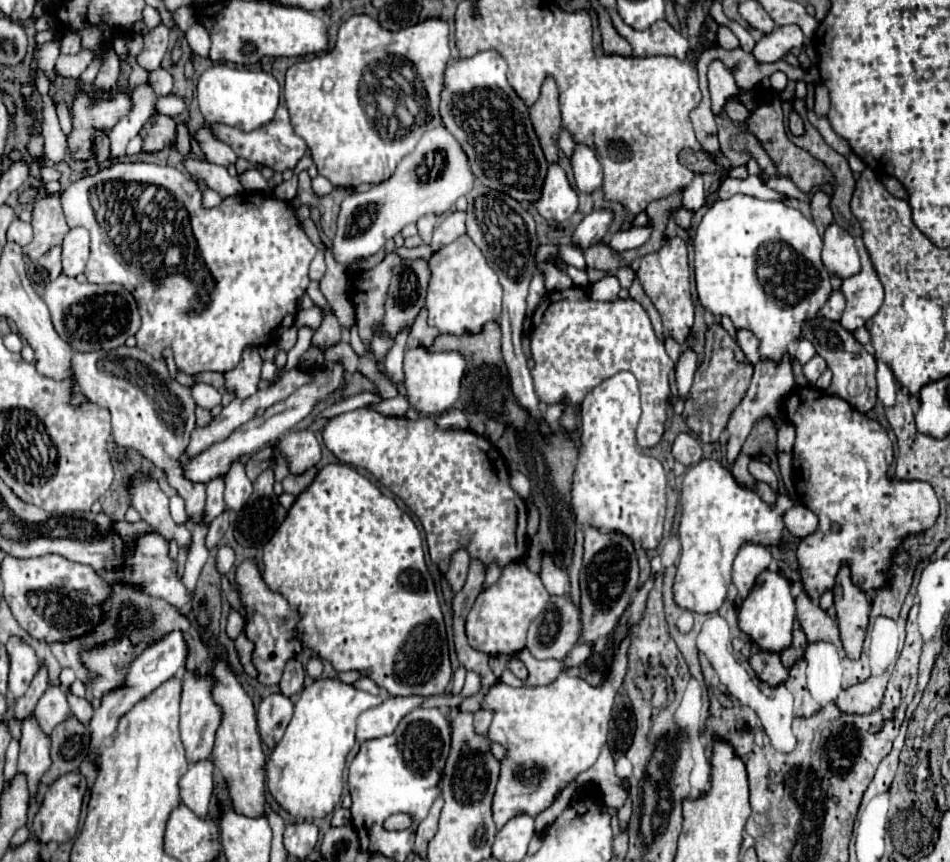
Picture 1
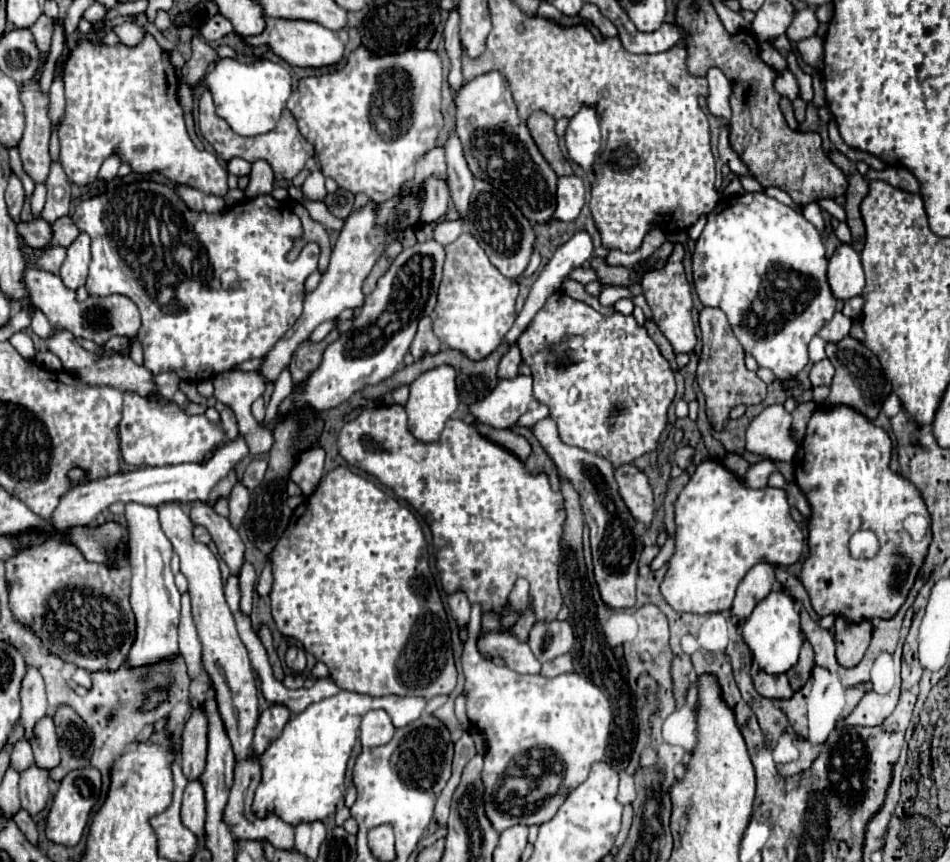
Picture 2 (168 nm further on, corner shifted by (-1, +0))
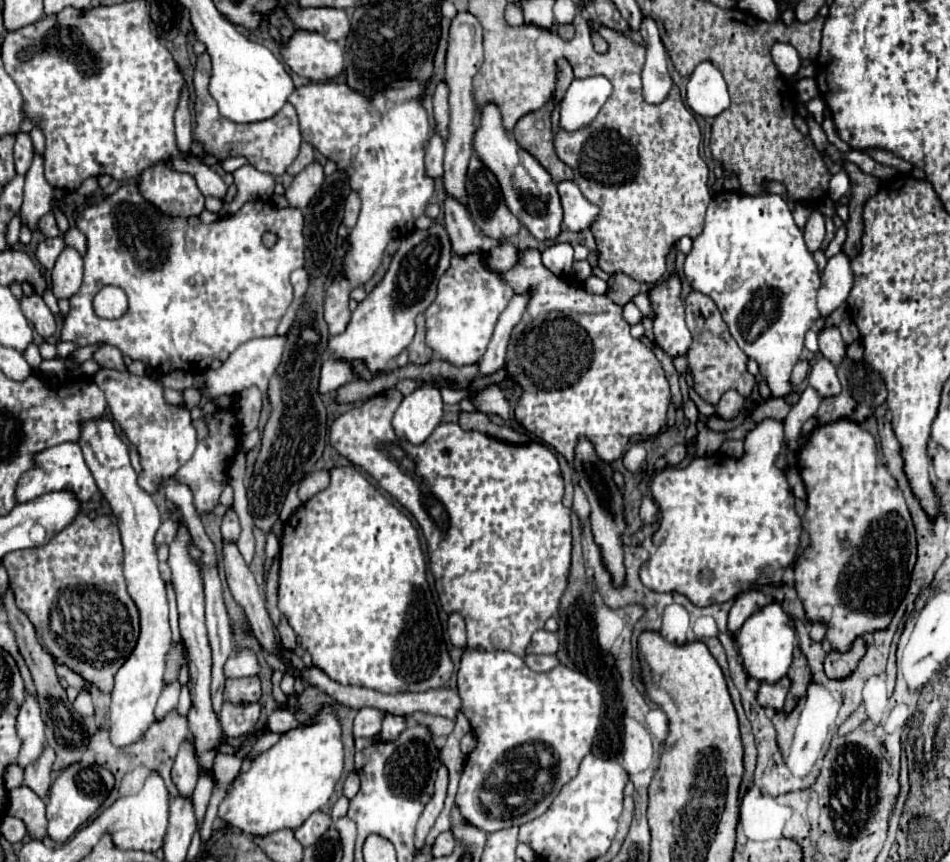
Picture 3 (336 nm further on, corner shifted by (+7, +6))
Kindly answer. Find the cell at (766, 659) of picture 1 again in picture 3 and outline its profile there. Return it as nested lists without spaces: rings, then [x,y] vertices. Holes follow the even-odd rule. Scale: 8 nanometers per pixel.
[[[782,677],[778,683],[762,681],[760,689],[758,689],[758,703],[762,707],[772,707],[772,709],[780,711],[784,707],[784,699],[786,699],[788,687],[790,687],[790,679],[788,677]]]

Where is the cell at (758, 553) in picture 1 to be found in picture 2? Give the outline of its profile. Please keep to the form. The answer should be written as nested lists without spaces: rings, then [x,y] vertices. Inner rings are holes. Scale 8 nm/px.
[[[758,563],[754,565],[746,577],[740,581],[734,605],[732,605],[732,615],[738,617],[740,621],[750,617],[754,611],[754,605],[766,597],[766,593],[772,593],[774,587],[774,567],[768,563]]]

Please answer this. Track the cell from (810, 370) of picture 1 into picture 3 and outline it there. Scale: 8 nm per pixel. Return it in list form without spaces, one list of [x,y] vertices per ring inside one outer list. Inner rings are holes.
[[[818,359],[810,373],[808,373],[810,385],[818,391],[820,397],[830,397],[840,393],[840,383],[836,377],[836,367],[828,359]]]

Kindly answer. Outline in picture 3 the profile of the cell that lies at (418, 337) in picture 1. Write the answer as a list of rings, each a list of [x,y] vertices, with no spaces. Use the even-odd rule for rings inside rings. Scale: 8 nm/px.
[[[424,315],[416,317],[416,335],[414,341],[408,345],[408,353],[410,363],[428,363],[432,359],[432,351],[424,339]]]

